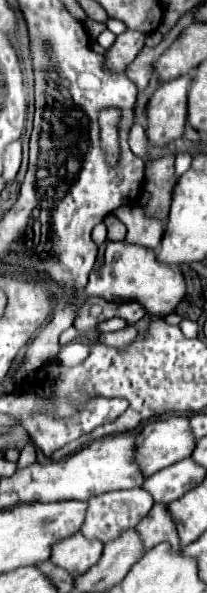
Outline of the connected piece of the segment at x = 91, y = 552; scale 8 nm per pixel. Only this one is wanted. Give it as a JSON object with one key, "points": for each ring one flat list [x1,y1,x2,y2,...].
{"points":[[80,532,56,542,52,546,52,556,50,560,64,568,70,576,80,576,84,574,90,566,98,562,102,556,102,542,98,540,86,540]]}

